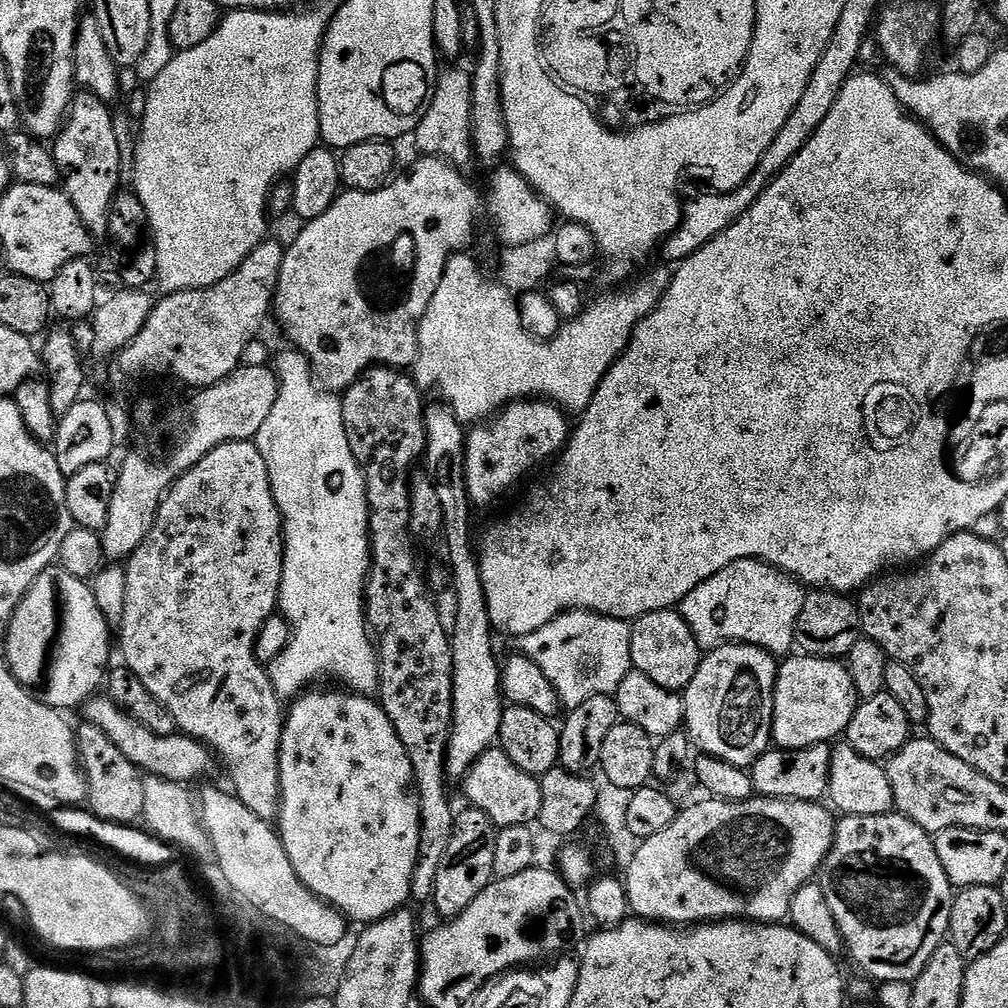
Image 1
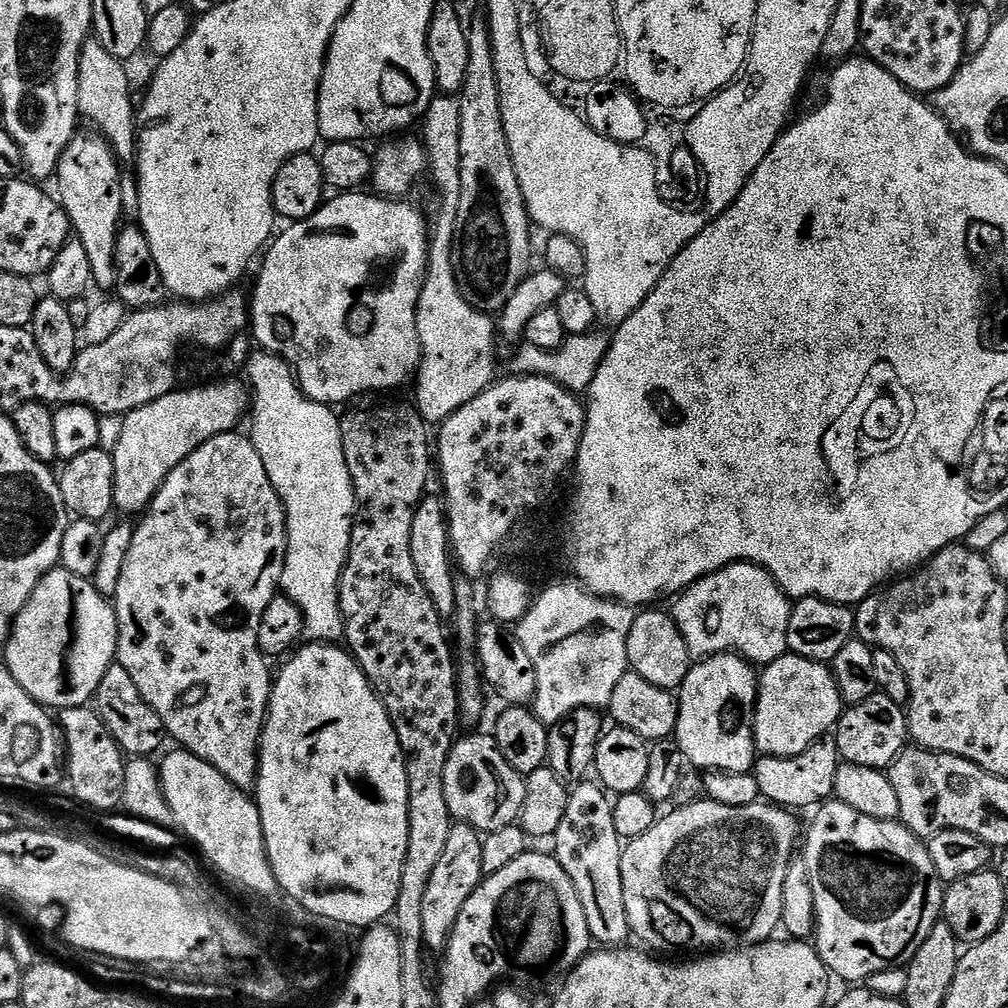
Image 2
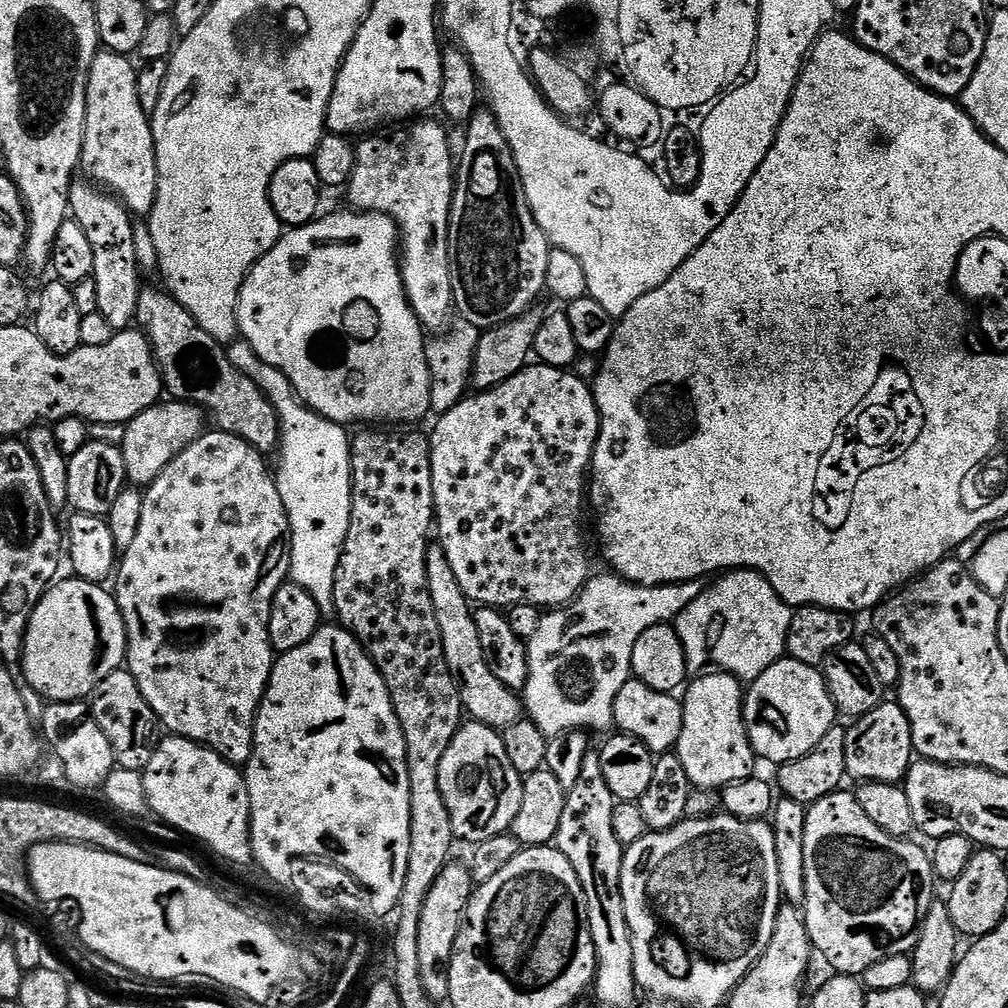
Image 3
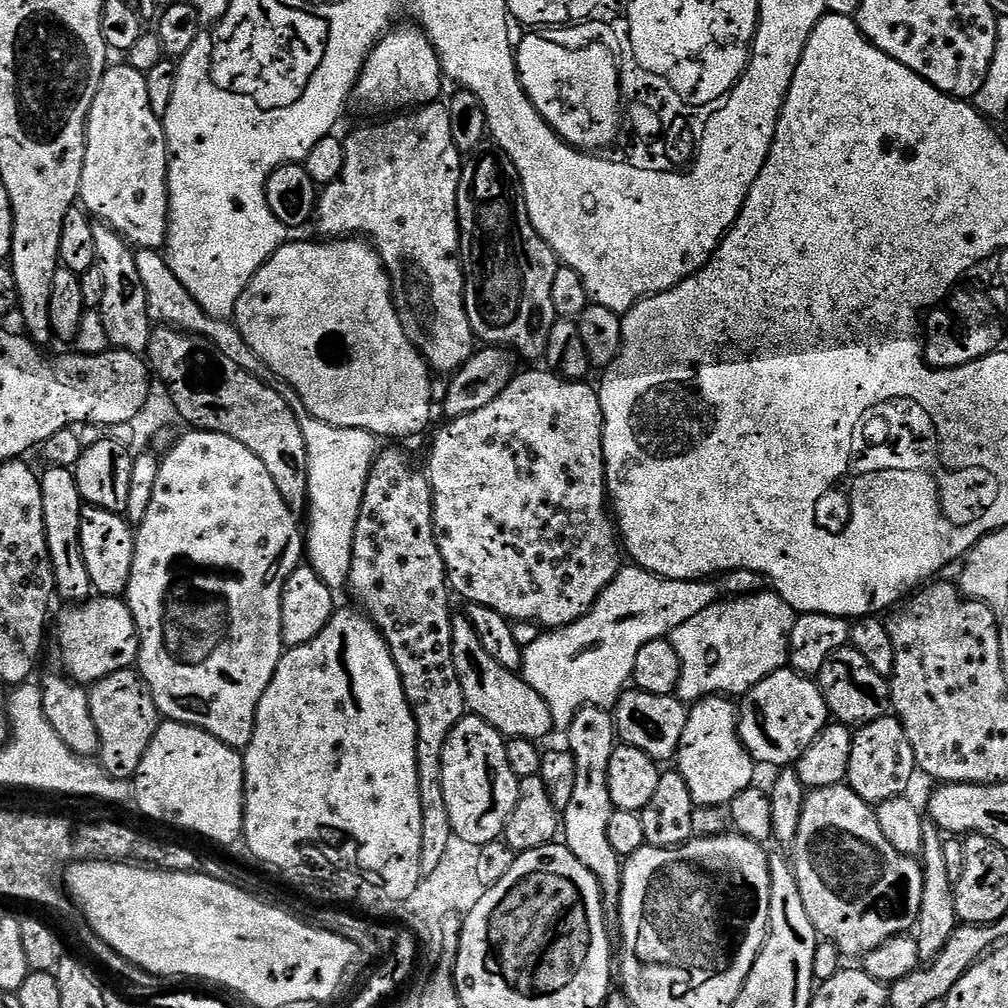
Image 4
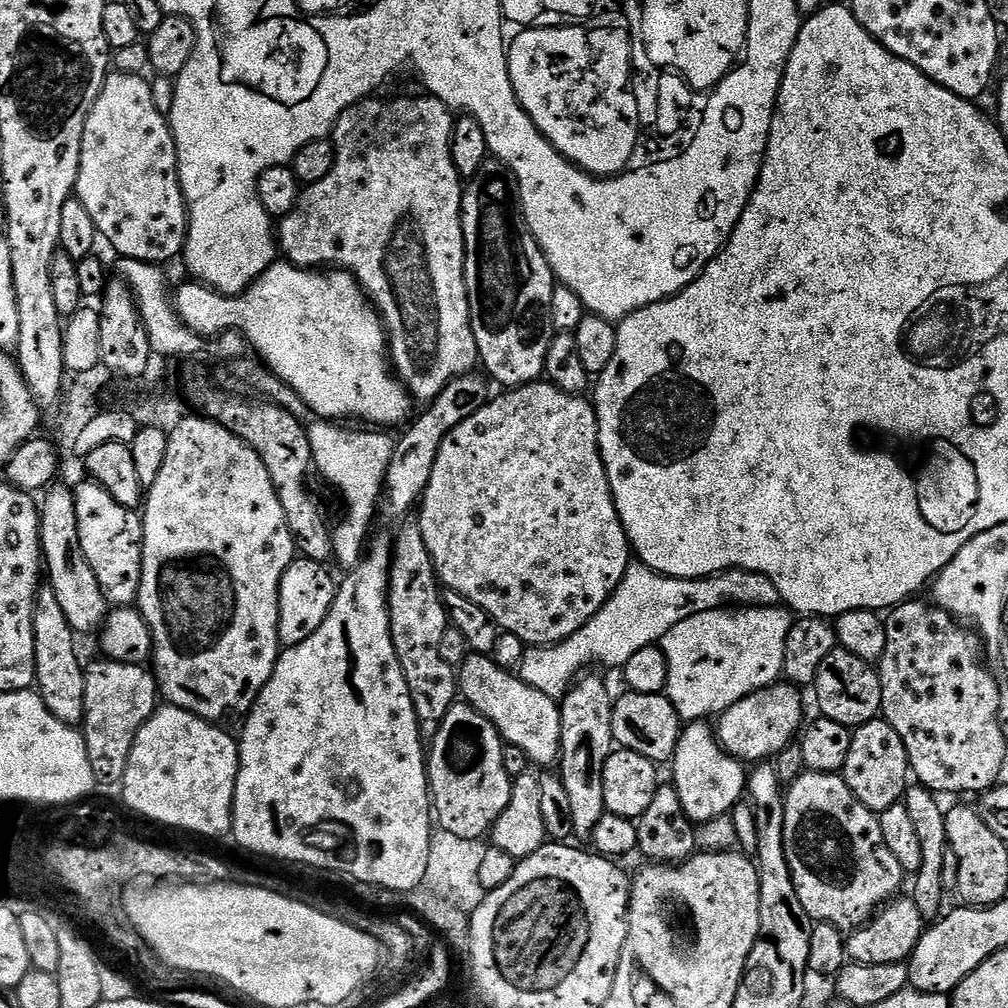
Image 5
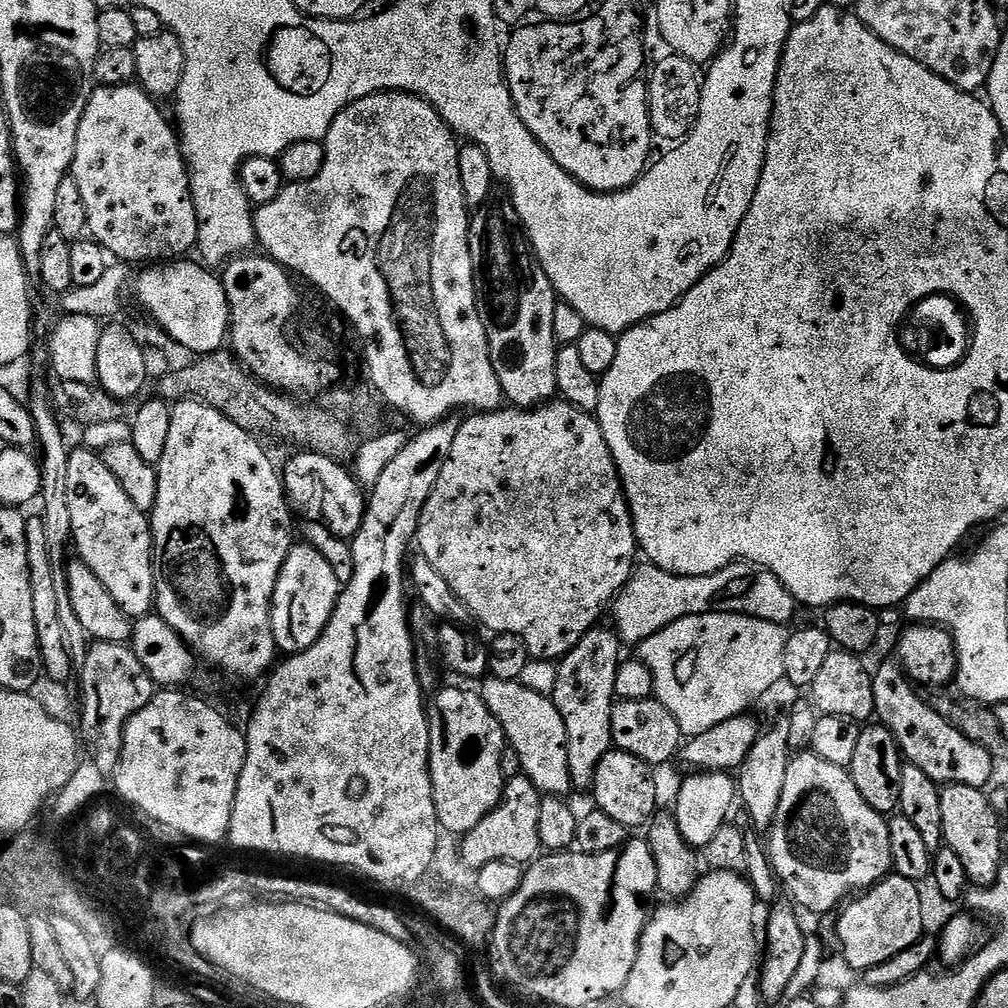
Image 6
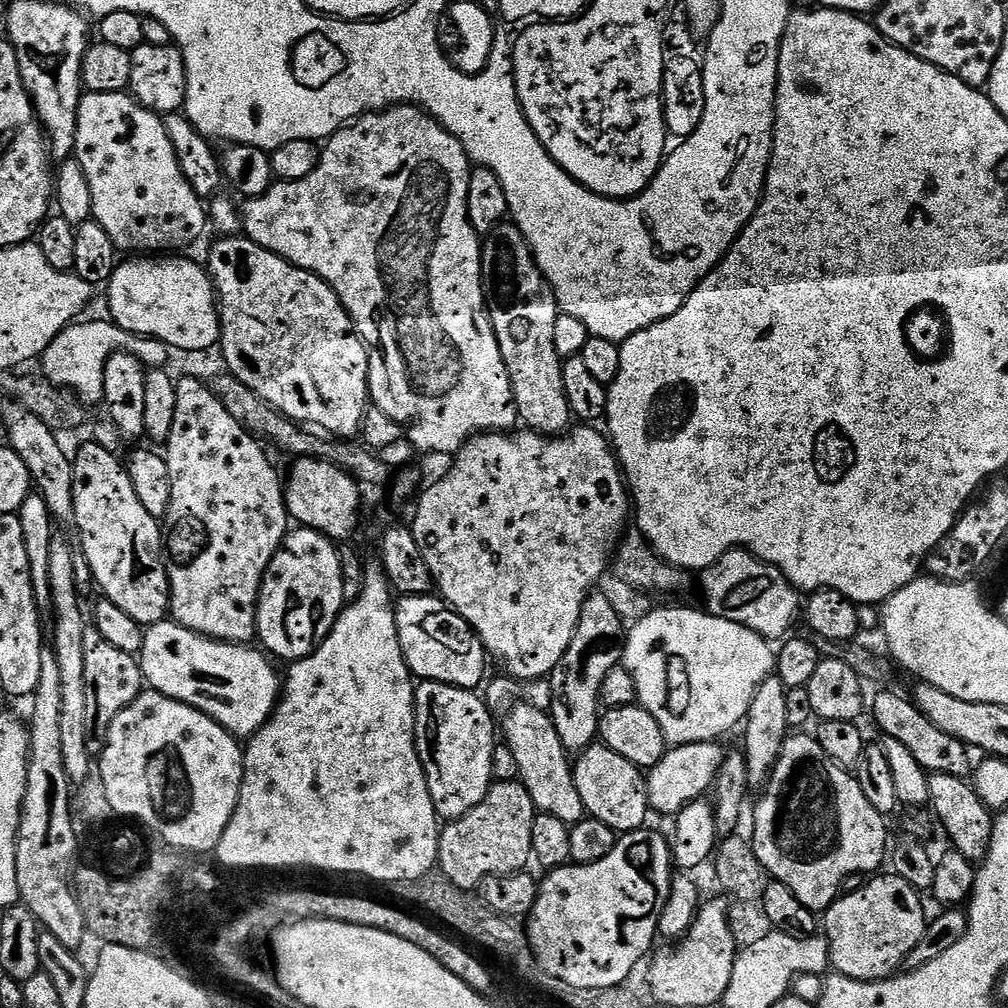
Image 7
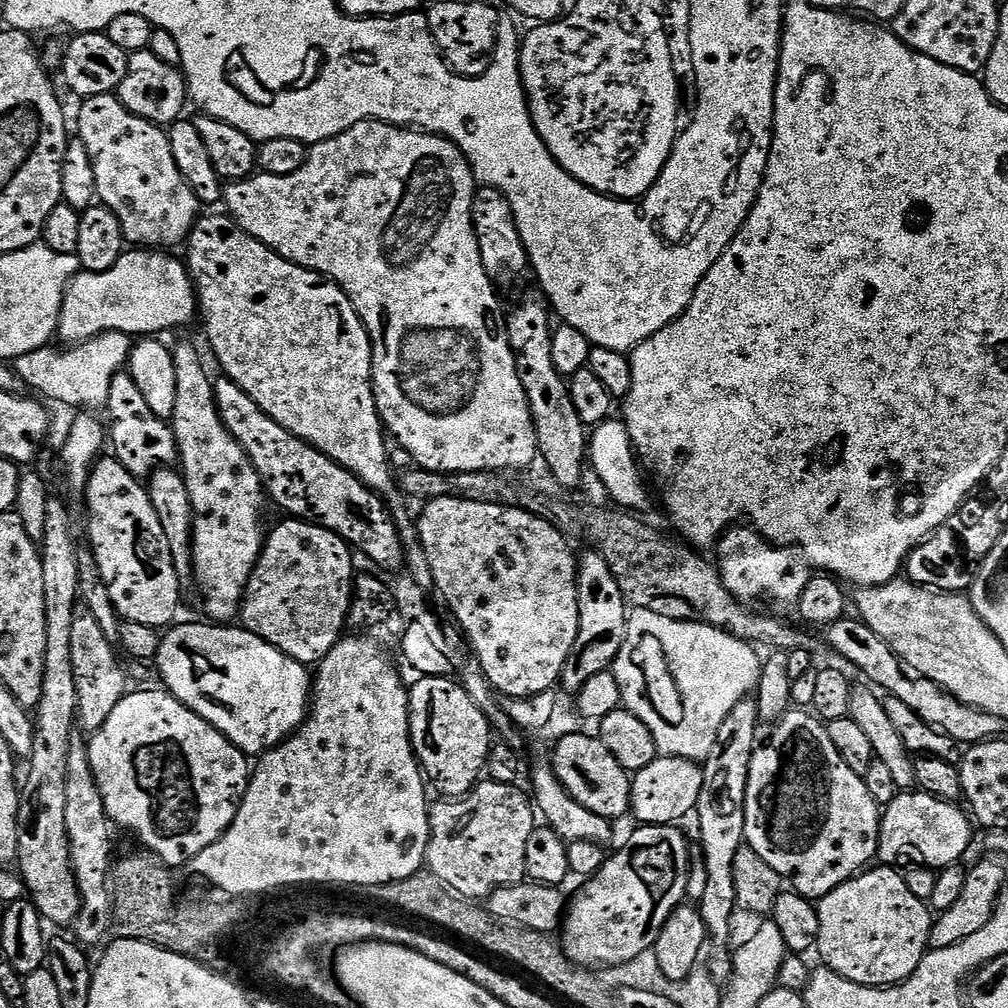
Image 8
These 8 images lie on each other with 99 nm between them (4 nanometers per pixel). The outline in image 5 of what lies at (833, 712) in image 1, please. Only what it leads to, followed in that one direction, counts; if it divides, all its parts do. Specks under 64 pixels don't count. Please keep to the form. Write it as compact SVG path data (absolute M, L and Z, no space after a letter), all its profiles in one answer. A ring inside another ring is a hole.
M777 682L768 688L763 688L746 698L742 698L742 702L738 702L720 713L718 717L718 723L720 723L720 728L718 724L720 745L731 756L736 757L741 762L749 762L748 760L752 760L751 762L764 762L769 758L777 757L785 747L797 739L798 733L801 731L802 725L806 720L806 715L804 716L804 704L800 701L800 696L795 691L799 692L791 683Z

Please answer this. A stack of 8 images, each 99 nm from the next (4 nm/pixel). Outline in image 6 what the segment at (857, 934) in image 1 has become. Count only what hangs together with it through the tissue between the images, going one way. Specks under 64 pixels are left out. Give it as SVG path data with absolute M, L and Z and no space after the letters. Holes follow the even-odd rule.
M811 750L793 755L790 770L786 770L782 802L778 802L778 818L774 818L766 836L766 851L777 881L782 882L783 887L785 884L793 896L791 899L808 912L835 913L853 894L863 893L892 872L888 820L875 812L862 794L858 794L858 786L854 786L847 768L834 766L826 762L826 758L815 756Z

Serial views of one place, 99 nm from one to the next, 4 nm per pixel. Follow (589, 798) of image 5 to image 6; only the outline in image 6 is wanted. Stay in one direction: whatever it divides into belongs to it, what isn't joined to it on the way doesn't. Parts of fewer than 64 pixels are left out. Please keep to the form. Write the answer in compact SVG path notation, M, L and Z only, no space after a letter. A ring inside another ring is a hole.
M593 627L591 632L569 650L559 661L551 697L558 706L558 714L566 722L568 765L573 789L591 789L598 762L613 751L612 706L616 696L616 675L622 663L622 641L611 627Z

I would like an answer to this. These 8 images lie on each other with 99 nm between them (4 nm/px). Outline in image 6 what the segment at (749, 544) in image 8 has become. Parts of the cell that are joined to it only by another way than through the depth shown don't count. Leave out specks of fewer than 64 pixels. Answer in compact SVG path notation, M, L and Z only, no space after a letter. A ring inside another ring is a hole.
M644 562L633 571L628 585L617 595L610 608L610 616L616 619L615 631L625 645L638 646L646 638L650 638L658 630L670 626L687 616L701 616L711 612L733 612L750 618L762 618L766 622L791 625L792 615L798 611L796 599L782 586L782 582L770 570L759 568L756 564L737 562L718 570L714 574L705 576L673 576L672 573L662 570L658 565Z

